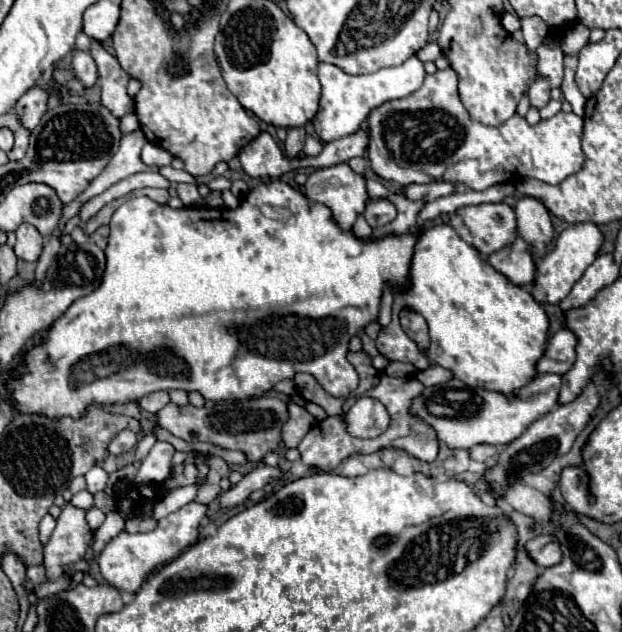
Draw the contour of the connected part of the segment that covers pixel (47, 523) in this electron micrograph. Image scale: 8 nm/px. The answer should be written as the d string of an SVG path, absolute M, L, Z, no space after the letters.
M46 515L46 517L40 521L40 541L42 541L42 545L48 543L52 531L54 531L54 525L56 525L56 521L52 519L52 515Z

